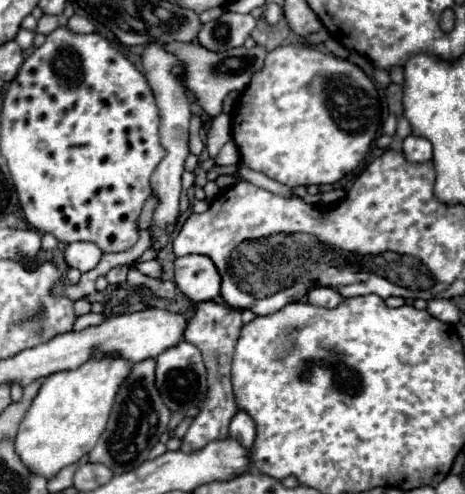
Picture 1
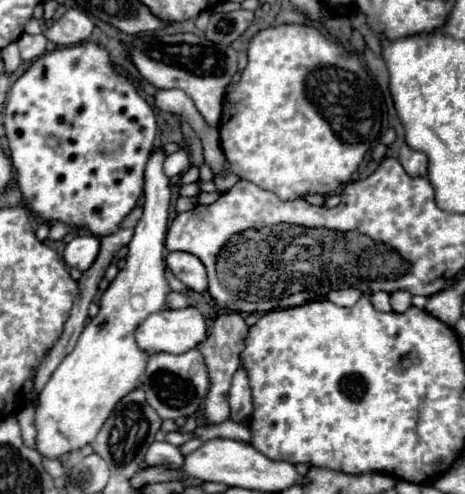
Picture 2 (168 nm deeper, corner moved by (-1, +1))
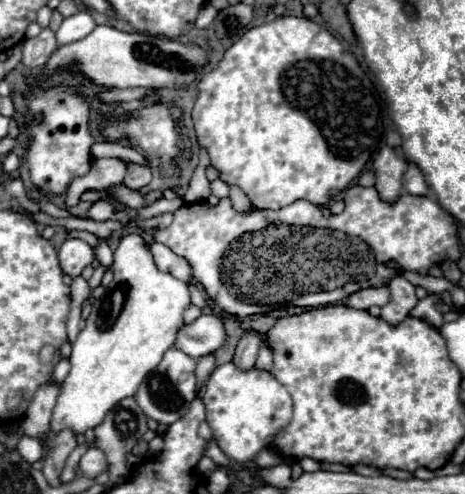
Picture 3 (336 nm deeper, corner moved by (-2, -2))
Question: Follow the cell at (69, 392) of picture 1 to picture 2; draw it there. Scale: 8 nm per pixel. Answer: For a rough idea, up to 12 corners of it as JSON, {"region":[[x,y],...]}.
{"region":[[167,154],[99,314],[35,406],[35,448],[91,444],[141,384],[133,332],[165,310]]}

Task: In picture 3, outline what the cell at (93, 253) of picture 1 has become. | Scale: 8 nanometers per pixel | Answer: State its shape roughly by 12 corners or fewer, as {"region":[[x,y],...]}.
{"region":[[66,239],[58,251],[66,275],[78,277],[94,259],[82,239]]}

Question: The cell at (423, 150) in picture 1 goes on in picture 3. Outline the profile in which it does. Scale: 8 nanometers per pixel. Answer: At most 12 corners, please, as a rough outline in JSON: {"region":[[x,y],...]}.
{"region":[[410,163],[402,185],[410,195],[432,197],[422,171]]}

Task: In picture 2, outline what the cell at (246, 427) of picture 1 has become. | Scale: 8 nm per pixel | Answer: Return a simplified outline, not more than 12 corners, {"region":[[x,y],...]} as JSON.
{"region":[[239,368],[229,390],[231,420],[247,424],[253,414],[247,372]]}

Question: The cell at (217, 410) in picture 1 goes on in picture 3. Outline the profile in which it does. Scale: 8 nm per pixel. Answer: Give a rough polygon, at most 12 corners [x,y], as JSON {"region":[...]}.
{"region":[[262,341],[258,369],[272,369],[272,353]]}

